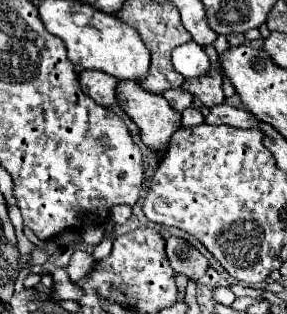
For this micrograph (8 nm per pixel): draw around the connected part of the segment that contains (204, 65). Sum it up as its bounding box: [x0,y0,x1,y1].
[171,41,211,79]

